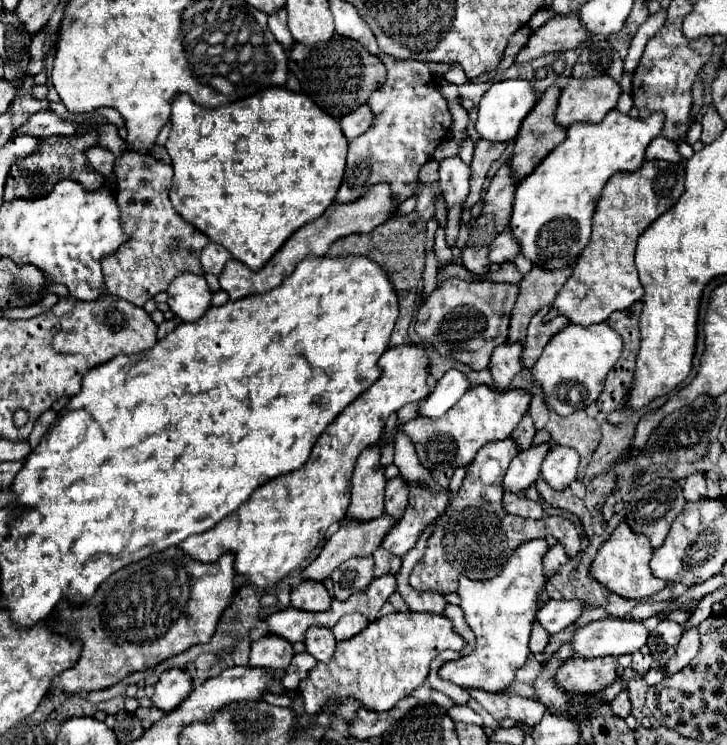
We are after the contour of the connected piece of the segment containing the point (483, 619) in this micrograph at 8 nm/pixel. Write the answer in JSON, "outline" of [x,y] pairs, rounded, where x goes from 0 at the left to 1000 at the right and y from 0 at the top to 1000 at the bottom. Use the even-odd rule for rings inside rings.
{"outline":[[[733,725],[717,730],[695,757],[692,768],[675,779],[642,779],[631,776],[634,819],[642,838],[653,848],[656,864],[645,881],[623,889],[612,889],[604,897],[604,910],[618,913],[642,926],[692,929],[708,910],[708,902],[722,891],[728,881],[728,851],[739,824],[739,800],[750,789],[750,770],[744,749],[755,738],[750,725]]]}

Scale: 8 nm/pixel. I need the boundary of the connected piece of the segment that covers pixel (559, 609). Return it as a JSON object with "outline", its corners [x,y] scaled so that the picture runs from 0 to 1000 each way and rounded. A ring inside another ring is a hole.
{"outline":[[[755,805],[739,824],[744,840],[755,851],[766,851],[777,846],[785,835],[791,835],[802,821],[802,811],[794,805]]]}

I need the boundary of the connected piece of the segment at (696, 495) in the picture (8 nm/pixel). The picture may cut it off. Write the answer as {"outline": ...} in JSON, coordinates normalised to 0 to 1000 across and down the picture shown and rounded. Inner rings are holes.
{"outline":[[[964,634],[950,636],[942,642],[939,647],[939,663],[945,674],[961,674],[967,668],[972,668],[972,652],[970,652],[970,639]]]}

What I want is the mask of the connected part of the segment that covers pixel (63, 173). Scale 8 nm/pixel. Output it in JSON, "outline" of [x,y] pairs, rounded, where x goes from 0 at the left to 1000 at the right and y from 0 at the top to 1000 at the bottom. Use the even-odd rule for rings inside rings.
{"outline":[[[125,172],[120,177],[111,180],[100,180],[100,183],[67,183],[67,185],[54,185],[54,201],[48,201],[48,207],[40,207],[37,212],[21,217],[21,223],[15,223],[12,234],[10,234],[10,244],[7,244],[7,258],[4,258],[4,268],[45,268],[45,266],[56,266],[65,263],[73,250],[87,242],[87,239],[98,239],[111,244],[120,255],[136,255],[144,244],[144,236],[139,236],[136,231],[131,231],[120,212],[117,212],[117,201],[133,196],[136,191],[136,177],[133,172]]]}

